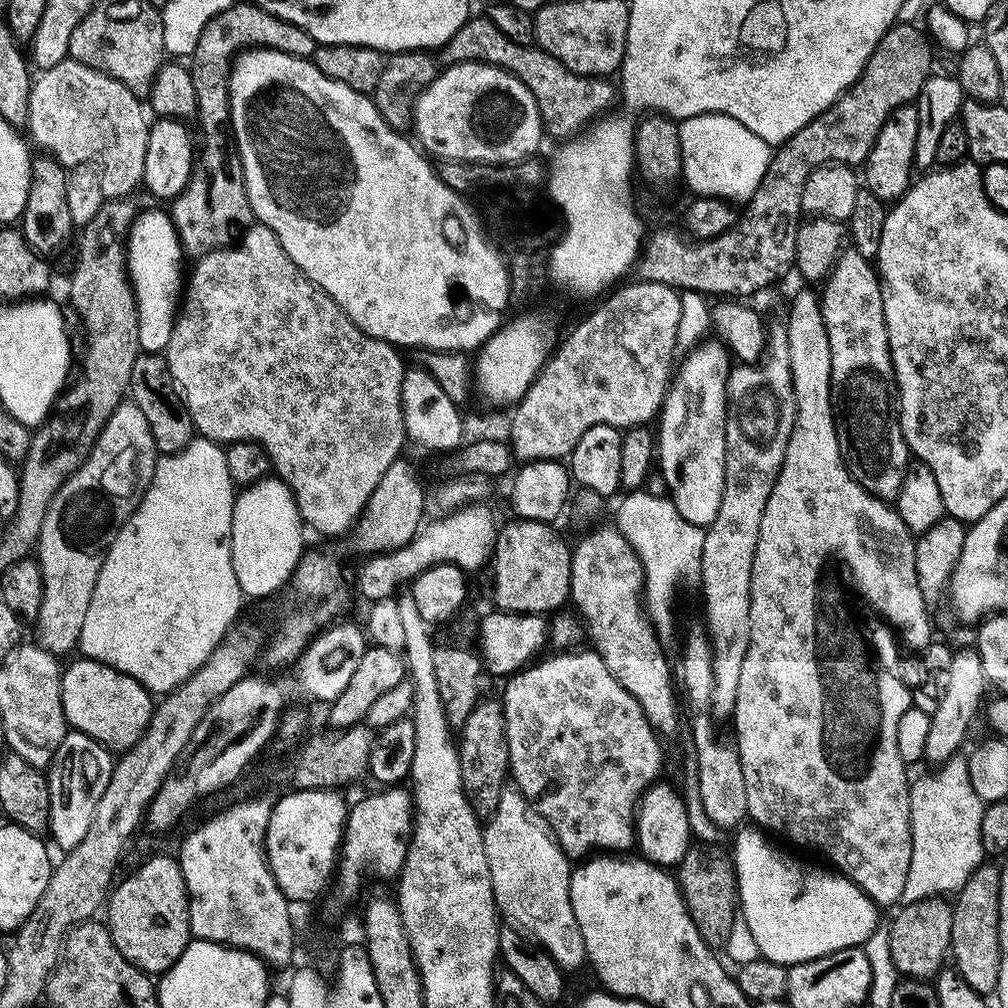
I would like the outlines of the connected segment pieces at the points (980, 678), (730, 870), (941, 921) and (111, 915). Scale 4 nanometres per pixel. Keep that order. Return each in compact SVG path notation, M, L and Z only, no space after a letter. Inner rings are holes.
M975 647L956 648L950 662L950 675L946 681L946 690L940 696L938 710L930 713L930 731L926 738L926 750L924 760L932 763L932 766L939 766L952 759L961 751L964 739L976 720L976 711L981 711L985 703L984 687L989 687L986 674L983 673L982 659Z
M693 843L688 849L686 858L675 869L676 883L680 886L680 893L686 902L686 910L702 938L713 950L723 949L724 943L730 936L730 928L738 915L738 893L736 890L736 868L732 864L732 857L727 851L719 848L719 843Z
M933 898L905 904L888 928L888 956L904 978L931 981L945 967L952 946L952 904L944 898Z
M152 856L111 889L106 901L106 927L114 946L134 966L149 974L167 974L186 950L192 936L188 921L188 891L179 859Z

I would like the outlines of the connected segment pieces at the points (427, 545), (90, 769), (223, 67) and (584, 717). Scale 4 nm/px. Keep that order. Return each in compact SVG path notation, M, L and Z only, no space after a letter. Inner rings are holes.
M469 502L463 508L449 512L440 519L425 523L420 533L406 546L395 552L382 552L367 557L368 561L356 572L354 588L368 599L368 602L391 600L401 587L400 580L411 582L415 576L422 574L431 564L457 564L465 573L473 574L480 567L489 563L495 546L498 521L492 517L490 509L484 502Z
M69 730L62 738L51 763L47 777L50 790L50 812L48 832L61 851L75 848L90 828L98 800L110 782L115 759L113 753L104 746L94 746L94 741L85 733Z
M234 2L222 10L222 14L210 18L190 57L196 99L195 117L200 120L200 132L204 135L204 145L201 148L199 145L192 172L244 172L240 151L236 149L228 125L228 75L232 72L236 57L250 48L273 48L282 50L282 54L312 58L316 55L317 47L316 39L306 34L302 26L294 26L294 22L286 22L270 14L270 10L262 10L262 6L254 2Z
M560 650L556 656L548 656L537 659L526 668L521 668L513 676L507 677L502 695L502 703L505 716L506 742L509 744L508 769L511 779L516 779L515 787L519 789L521 795L534 802L537 812L540 812L542 818L547 822L561 850L572 862L580 862L585 858L591 857L593 853L599 850L604 854L624 854L629 847L630 849L636 842L636 805L639 804L641 796L650 785L657 783L661 779L660 771L664 768L664 748L661 737L642 710L638 702L628 691L606 670L606 662L596 651L587 650Z

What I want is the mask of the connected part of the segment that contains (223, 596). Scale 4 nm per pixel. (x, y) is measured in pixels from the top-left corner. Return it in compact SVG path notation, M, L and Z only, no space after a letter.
M193 438L193 440L191 440L191 442L189 442L182 450L161 455L159 459L157 459L156 469L154 470L154 478L150 482L150 486L146 490L146 494L142 498L142 502L138 502L138 506L132 511L130 518L122 526L122 530L118 530L118 534L114 538L114 542L104 554L102 570L98 574L98 582L94 586L94 598L90 598L90 610L86 610L86 622L82 622L82 634L80 635L80 642L78 645L79 651L89 660L97 660L99 663L112 667L114 670L120 671L122 674L128 675L132 679L136 679L141 686L148 689L148 691L152 694L157 694L157 692L160 692L159 694L170 693L182 682L189 680L190 677L192 677L207 660L209 660L212 656L212 651L215 650L222 641L224 641L224 636L228 633L229 628L233 627L233 625L237 623L236 615L240 612L240 603L245 603L246 600L244 591L242 591L239 586L238 578L234 572L234 562L232 561L232 506L234 503L234 485L232 479L230 478L230 470L226 466L224 453L225 449L214 440Z

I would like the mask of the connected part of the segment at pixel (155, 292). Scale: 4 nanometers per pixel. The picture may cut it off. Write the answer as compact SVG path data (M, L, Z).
M144 212L137 215L132 224L132 229L128 231L128 278L132 281L132 289L138 302L138 342L141 353L154 352L163 353L170 342L172 327L176 321L178 311L178 301L182 296L182 280L180 284L180 259L185 259L186 253L180 246L180 236L176 232L176 227L171 215L164 212Z

